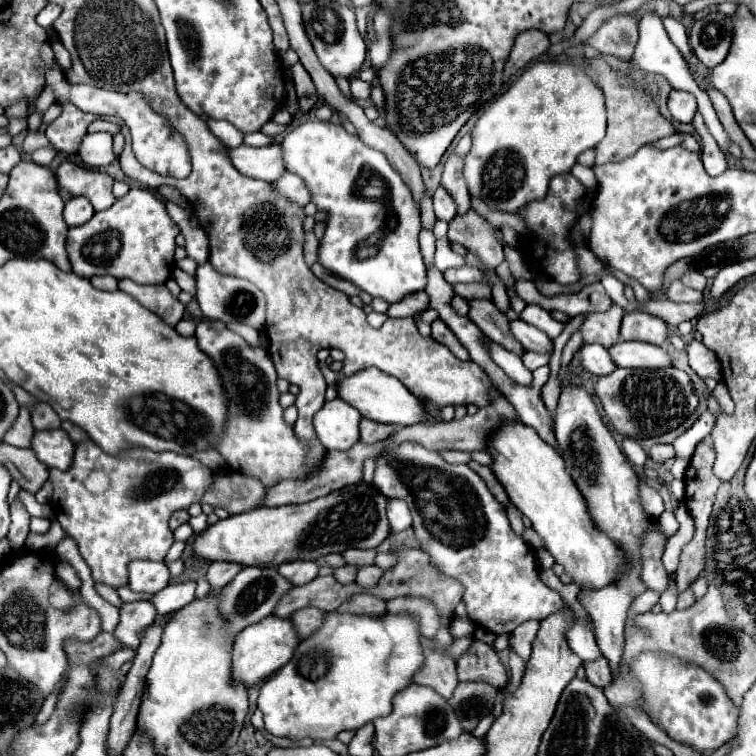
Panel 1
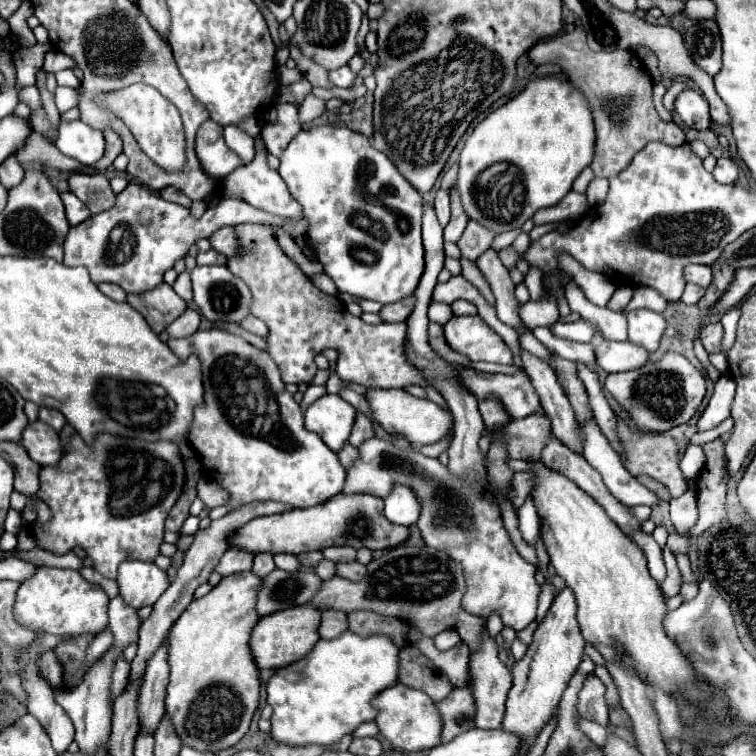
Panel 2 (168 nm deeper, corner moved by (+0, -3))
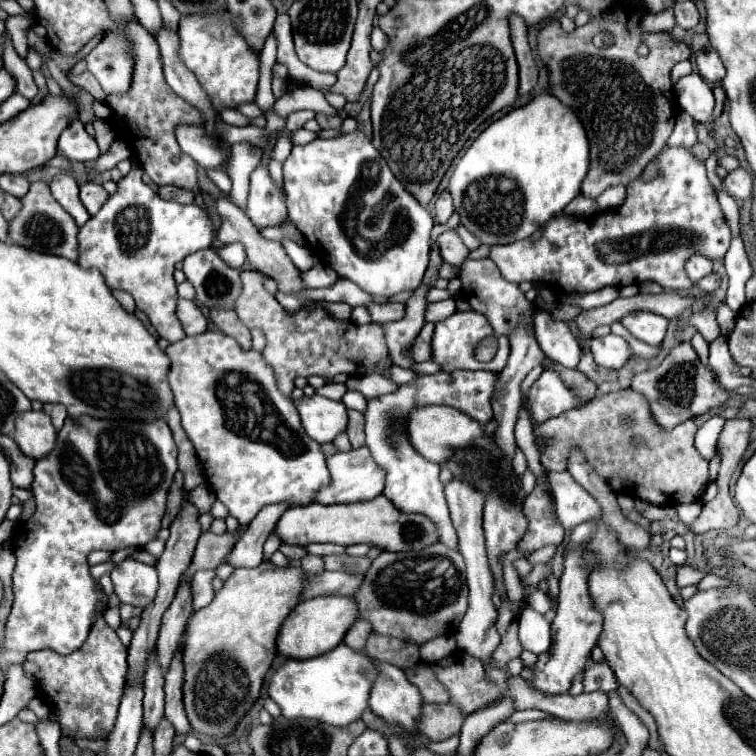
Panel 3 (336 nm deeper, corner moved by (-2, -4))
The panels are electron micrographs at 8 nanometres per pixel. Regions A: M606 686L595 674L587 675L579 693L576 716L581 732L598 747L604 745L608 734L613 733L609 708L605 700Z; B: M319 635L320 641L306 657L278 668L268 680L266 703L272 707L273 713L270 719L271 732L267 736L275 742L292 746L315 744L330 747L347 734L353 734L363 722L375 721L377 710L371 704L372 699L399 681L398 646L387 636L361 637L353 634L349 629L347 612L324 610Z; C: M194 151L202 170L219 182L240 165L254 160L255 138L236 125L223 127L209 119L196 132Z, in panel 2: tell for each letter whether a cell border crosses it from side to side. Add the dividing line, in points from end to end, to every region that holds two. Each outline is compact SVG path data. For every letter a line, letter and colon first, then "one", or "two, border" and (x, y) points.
A: two, border (577, 718), (585, 717), (604, 726), (610, 724)
B: two, border (348, 629), (334, 638), (321, 639)
C: two, border (224, 127), (222, 131), (224, 142), (239, 157), (242, 164)

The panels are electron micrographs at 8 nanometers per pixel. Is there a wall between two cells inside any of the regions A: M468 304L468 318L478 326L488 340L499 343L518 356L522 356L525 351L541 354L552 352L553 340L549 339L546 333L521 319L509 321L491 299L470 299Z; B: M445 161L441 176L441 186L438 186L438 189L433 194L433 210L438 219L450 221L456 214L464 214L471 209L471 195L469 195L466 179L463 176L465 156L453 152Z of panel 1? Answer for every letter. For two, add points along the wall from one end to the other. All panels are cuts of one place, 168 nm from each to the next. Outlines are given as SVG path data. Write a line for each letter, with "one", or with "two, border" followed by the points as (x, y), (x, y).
A: two, border (509, 321), (509, 332), (525, 350)
B: two, border (440, 186), (453, 199), (458, 213)

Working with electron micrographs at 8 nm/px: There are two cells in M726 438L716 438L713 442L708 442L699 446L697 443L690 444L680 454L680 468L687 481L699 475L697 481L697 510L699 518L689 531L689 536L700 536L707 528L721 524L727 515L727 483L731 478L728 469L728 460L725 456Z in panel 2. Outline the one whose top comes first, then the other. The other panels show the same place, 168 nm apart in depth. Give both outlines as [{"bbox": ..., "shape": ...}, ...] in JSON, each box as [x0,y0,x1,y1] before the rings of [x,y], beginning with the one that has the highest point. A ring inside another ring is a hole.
[{"bbox":[689,438,731,536],"shape":[[[716,438],[703,444],[706,465],[697,481],[697,510],[699,518],[689,536],[700,536],[707,528],[721,524],[727,515],[727,483],[731,478],[725,456],[726,438]]]},{"bbox":[680,443,706,481],"shape":[[[697,443],[690,444],[683,454],[680,454],[680,457],[680,468],[687,481],[699,475],[699,472],[706,465],[706,456],[703,452],[703,446],[699,446]]]}]

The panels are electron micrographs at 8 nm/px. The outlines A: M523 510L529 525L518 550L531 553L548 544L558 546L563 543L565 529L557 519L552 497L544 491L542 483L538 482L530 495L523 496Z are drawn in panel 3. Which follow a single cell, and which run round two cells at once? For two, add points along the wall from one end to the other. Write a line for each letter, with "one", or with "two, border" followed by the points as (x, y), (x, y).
A: one

